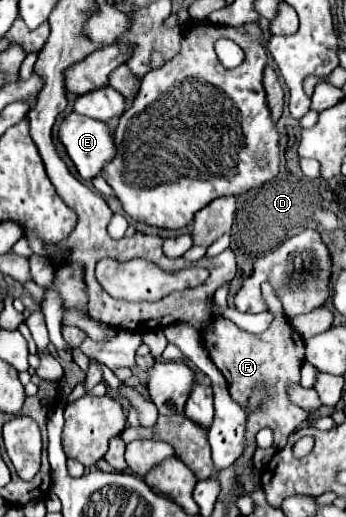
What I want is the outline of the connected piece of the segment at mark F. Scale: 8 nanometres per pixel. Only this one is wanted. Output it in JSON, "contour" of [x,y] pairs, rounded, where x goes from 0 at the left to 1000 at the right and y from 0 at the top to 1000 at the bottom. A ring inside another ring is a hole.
{"contour":[[[760,549],[760,573],[772,580],[777,600],[795,607],[795,619],[783,623],[777,638],[766,638],[754,650],[714,646],[708,638],[697,638],[656,615],[610,619],[610,627],[581,646],[610,696],[656,731],[668,770],[714,797],[714,867],[702,870],[702,882],[691,882],[691,890],[673,897],[691,913],[691,936],[702,944],[702,959],[714,959],[737,948],[737,928],[725,928],[725,921],[737,921],[737,909],[725,909],[725,901],[720,901],[720,894],[731,886],[731,870],[737,870],[737,839],[754,828],[783,828],[795,839],[795,867],[812,870],[829,859],[829,843],[847,832],[858,832],[870,816],[882,816],[893,809],[893,797],[882,789],[864,789],[853,778],[841,778],[835,762],[829,762],[841,743],[864,743],[864,731],[870,731],[864,716],[870,716],[876,692],[882,692],[882,665],[864,654],[864,646],[853,646],[841,627],[829,623],[818,600],[812,600],[812,584],[795,573],[783,549]],[[749,747],[766,750],[772,774],[760,774],[760,781],[749,781],[743,797],[720,797],[714,778],[720,778],[731,754]]]}

